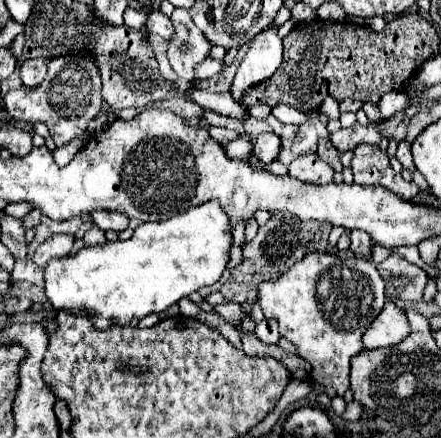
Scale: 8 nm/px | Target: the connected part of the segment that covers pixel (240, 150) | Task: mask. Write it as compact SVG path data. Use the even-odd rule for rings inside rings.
M238 135L236 139L224 145L224 151L234 159L246 159L252 153L252 147L254 147L252 135Z

